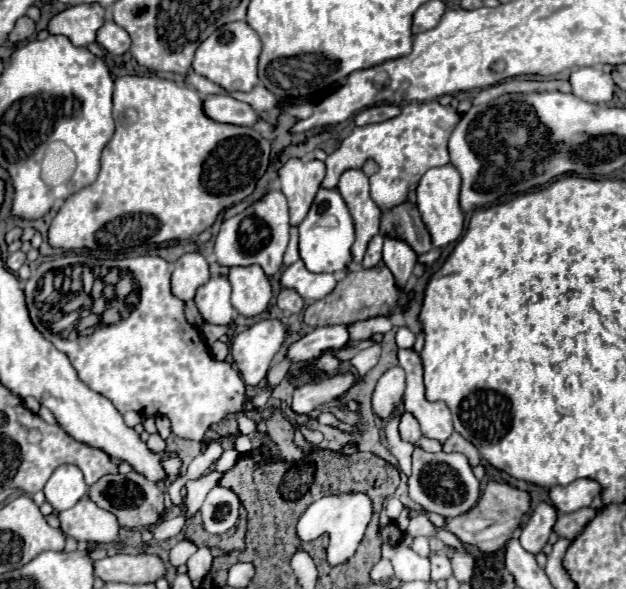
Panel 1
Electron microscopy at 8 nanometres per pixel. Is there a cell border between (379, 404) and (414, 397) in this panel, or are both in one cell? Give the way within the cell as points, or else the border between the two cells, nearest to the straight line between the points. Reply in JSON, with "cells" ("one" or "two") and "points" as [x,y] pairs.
{"cells":"two","points":[[399,365],[404,369],[405,372],[405,392],[404,397],[402,398],[401,408]]}

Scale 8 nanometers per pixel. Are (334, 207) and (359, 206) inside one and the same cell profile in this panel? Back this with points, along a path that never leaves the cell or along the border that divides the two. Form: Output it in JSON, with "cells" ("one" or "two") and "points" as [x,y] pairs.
{"cells":"two","points":[[337,189],[337,191],[340,191],[354,221],[355,240],[351,247],[352,265]]}

